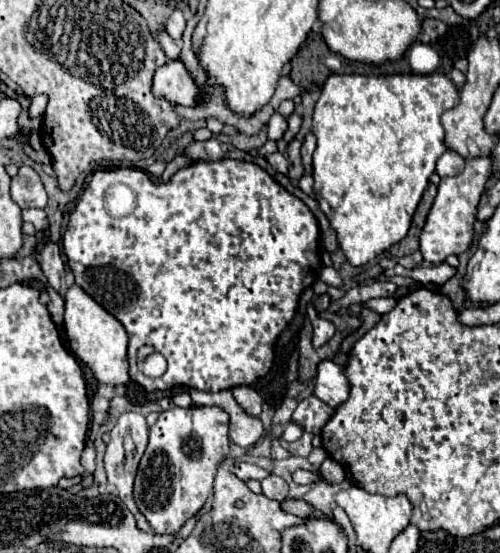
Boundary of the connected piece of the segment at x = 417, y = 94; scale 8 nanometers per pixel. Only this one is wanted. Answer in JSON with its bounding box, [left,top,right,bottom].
[313,73,459,267]

